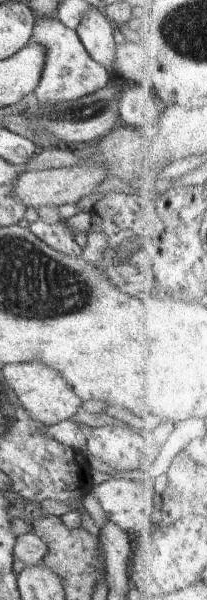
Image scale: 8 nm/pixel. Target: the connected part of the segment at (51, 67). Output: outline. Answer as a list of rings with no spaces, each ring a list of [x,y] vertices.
[[[55,16],[35,17],[31,41],[39,44],[45,52],[45,64],[41,72],[39,84],[33,96],[41,104],[53,104],[58,101],[71,101],[81,96],[97,92],[114,78],[111,71],[107,71],[101,64],[97,64],[81,42],[76,30],[65,26]]]

